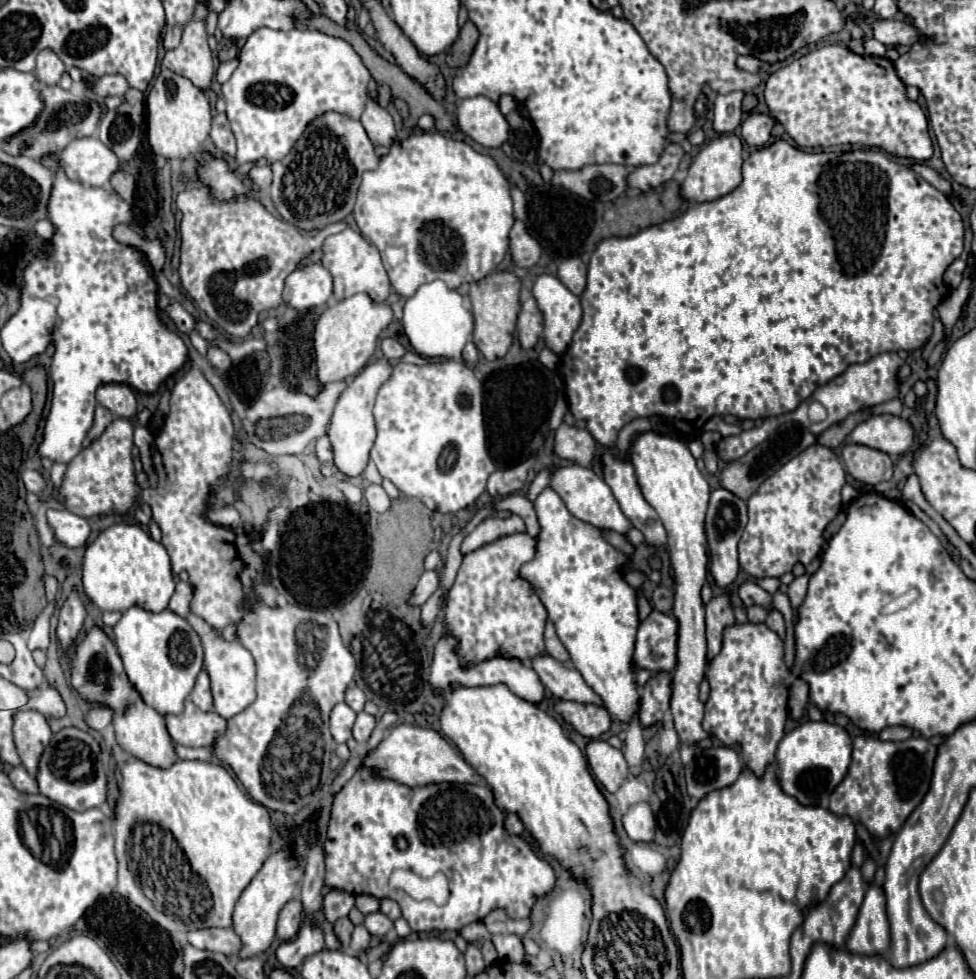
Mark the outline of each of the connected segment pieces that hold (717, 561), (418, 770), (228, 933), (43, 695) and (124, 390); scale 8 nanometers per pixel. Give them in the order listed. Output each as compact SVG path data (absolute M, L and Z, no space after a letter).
M716 489L710 495L710 507L706 511L706 539L708 539L708 553L710 553L710 575L714 577L714 583L718 587L728 587L736 575L738 575L738 539L746 527L746 503L742 499L738 499L736 495L730 495L730 491L726 489Z
M396 725L388 737L384 737L376 749L368 751L362 759L362 767L370 769L380 779L392 779L396 783L418 787L426 783L478 783L478 773L464 761L464 757L436 731L416 725Z
M206 929L206 931L190 931L188 933L188 943L206 949L206 951L216 951L224 953L230 959L238 959L238 951L242 949L240 937L232 929Z
M42 685L36 691L30 691L28 695L30 695L30 703L26 707L42 711L42 715L46 717L62 717L66 713L64 701L60 699L58 691L48 685Z
M104 383L96 389L96 399L112 411L116 417L126 417L136 421L138 403L134 391L126 383Z

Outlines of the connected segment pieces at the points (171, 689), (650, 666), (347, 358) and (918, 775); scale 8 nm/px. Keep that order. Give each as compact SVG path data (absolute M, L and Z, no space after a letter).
M132 607L124 611L122 619L114 625L114 643L122 657L126 675L144 703L160 715L182 713L184 701L192 693L204 657L200 637L192 625L168 609L150 613L140 607Z
M652 611L638 627L634 669L648 669L650 673L672 673L676 663L676 639L678 623L674 617L660 611Z
M356 293L336 305L330 305L318 319L314 329L314 351L316 351L316 369L320 383L344 381L350 375L356 375L372 357L382 329L392 321L390 301L376 305L368 295Z
M868 735L856 737L848 773L830 795L830 811L850 815L880 839L896 833L924 799L932 779L934 757L936 747L924 737L910 737L900 743L880 741Z

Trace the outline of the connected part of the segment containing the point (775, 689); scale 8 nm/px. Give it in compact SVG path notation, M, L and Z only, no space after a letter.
M734 623L724 629L722 651L710 661L706 679L710 683L710 699L706 701L704 713L704 731L718 737L724 735L724 741L738 741L742 745L744 765L750 767L756 775L762 775L768 763L772 763L776 747L784 737L784 725L788 717L788 689L782 679L788 677L784 663L784 643L780 637L768 629L764 623Z

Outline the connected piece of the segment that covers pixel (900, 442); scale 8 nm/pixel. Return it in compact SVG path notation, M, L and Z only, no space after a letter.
M872 415L856 425L850 433L850 443L860 443L888 455L902 455L914 445L914 427L896 415Z

